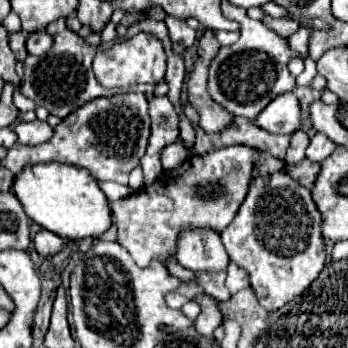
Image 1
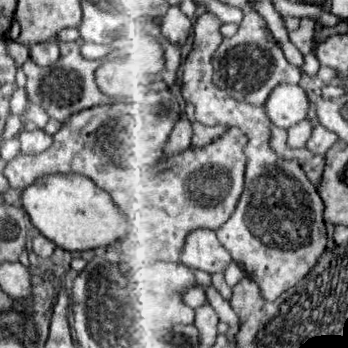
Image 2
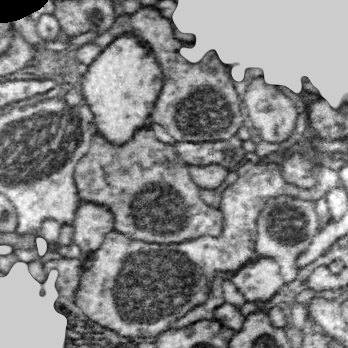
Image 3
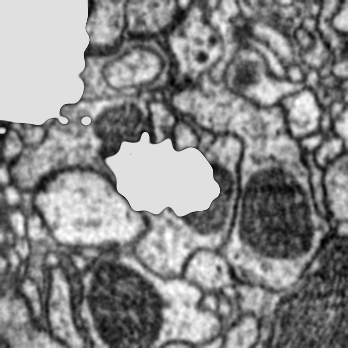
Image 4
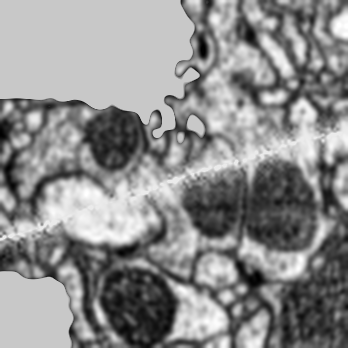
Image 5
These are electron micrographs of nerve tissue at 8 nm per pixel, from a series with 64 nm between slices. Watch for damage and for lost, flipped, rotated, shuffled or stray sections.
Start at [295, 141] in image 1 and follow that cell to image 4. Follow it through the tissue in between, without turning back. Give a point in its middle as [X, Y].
[311, 143]

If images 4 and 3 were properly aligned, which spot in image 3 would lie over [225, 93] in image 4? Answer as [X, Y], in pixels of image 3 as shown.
[264, 207]

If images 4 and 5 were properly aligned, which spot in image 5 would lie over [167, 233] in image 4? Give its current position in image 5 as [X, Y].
[176, 229]

